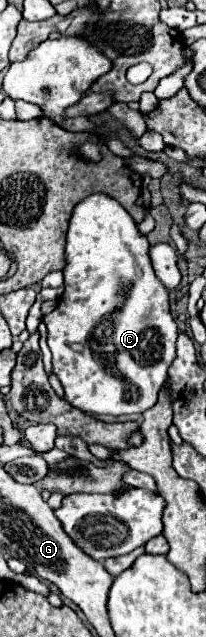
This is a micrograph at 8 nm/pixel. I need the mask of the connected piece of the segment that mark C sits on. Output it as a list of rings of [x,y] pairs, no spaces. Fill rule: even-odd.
[[[92,194],[90,198],[84,198],[84,202],[80,202],[74,212],[72,212],[72,220],[70,220],[70,230],[68,230],[68,244],[66,244],[66,268],[64,268],[64,294],[58,300],[56,310],[52,310],[50,314],[46,314],[42,320],[48,328],[48,346],[52,350],[52,364],[54,364],[54,374],[58,376],[66,400],[80,408],[82,412],[96,412],[96,414],[106,414],[106,416],[132,416],[132,414],[142,414],[148,408],[152,408],[156,404],[158,392],[164,386],[166,378],[168,378],[168,368],[174,360],[176,354],[176,338],[178,338],[178,328],[170,311],[170,294],[166,290],[166,286],[156,278],[150,256],[148,256],[148,238],[142,236],[138,232],[136,222],[130,218],[130,214],[112,198],[108,198],[106,194]],[[70,342],[78,342],[82,344],[82,350],[76,352],[72,350],[68,344]]]

